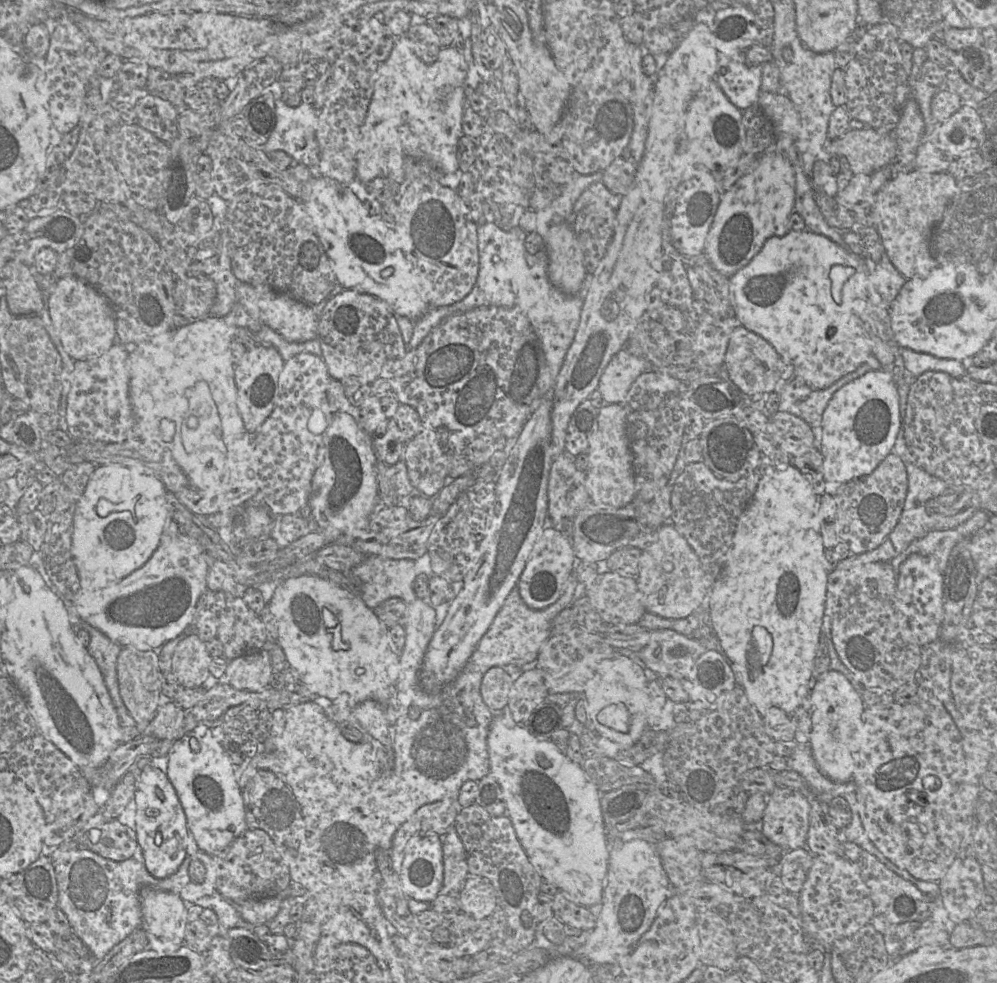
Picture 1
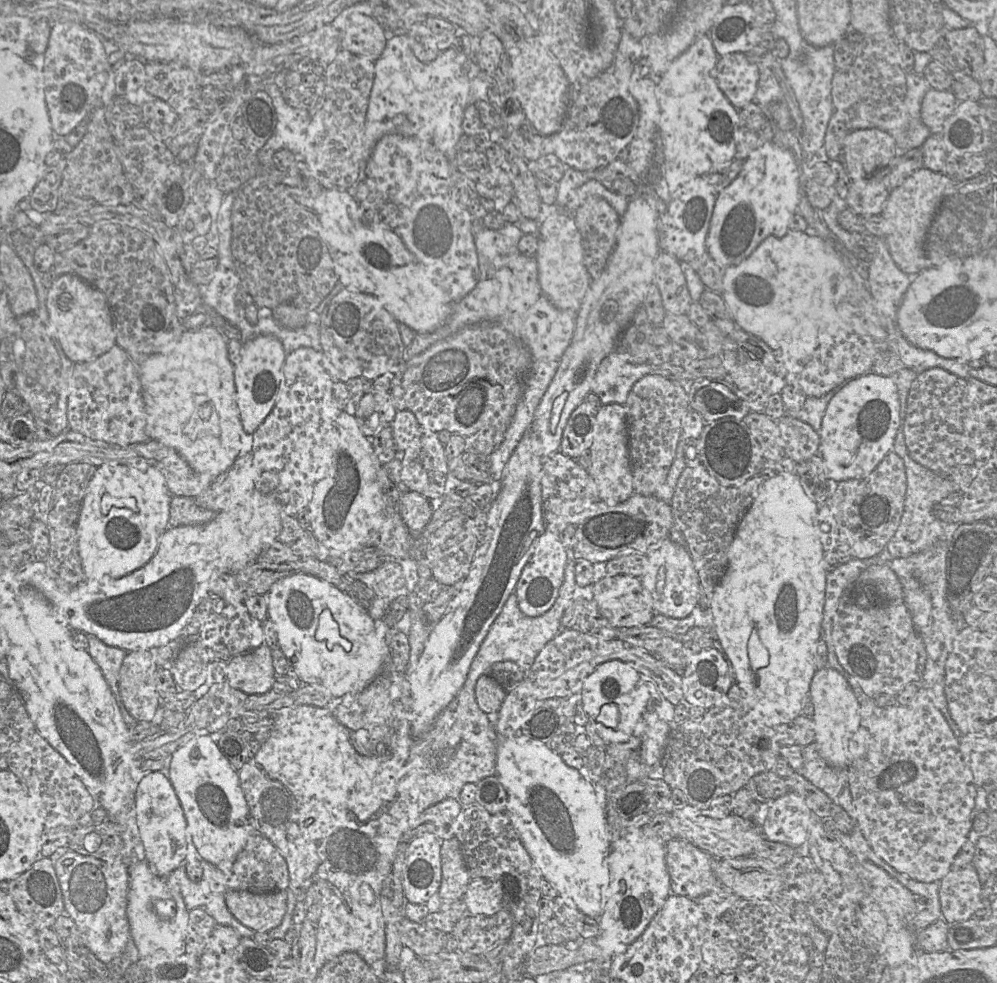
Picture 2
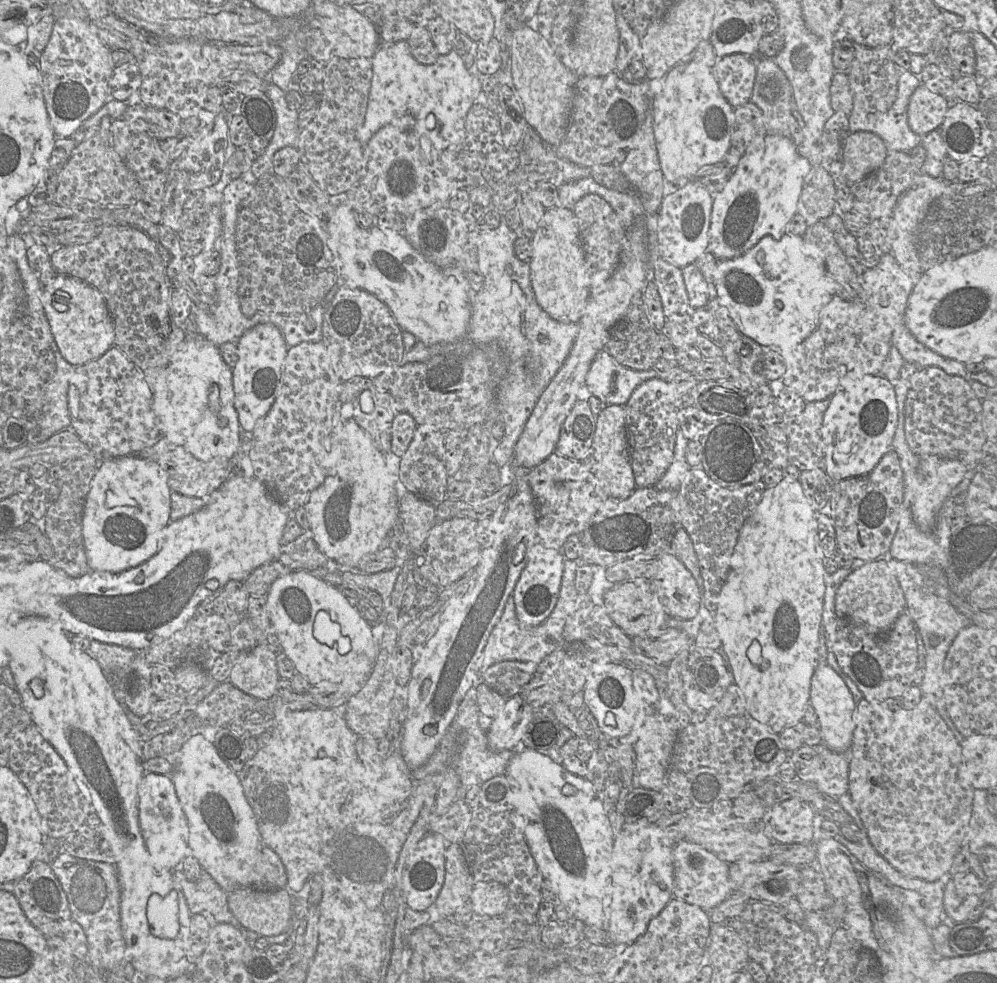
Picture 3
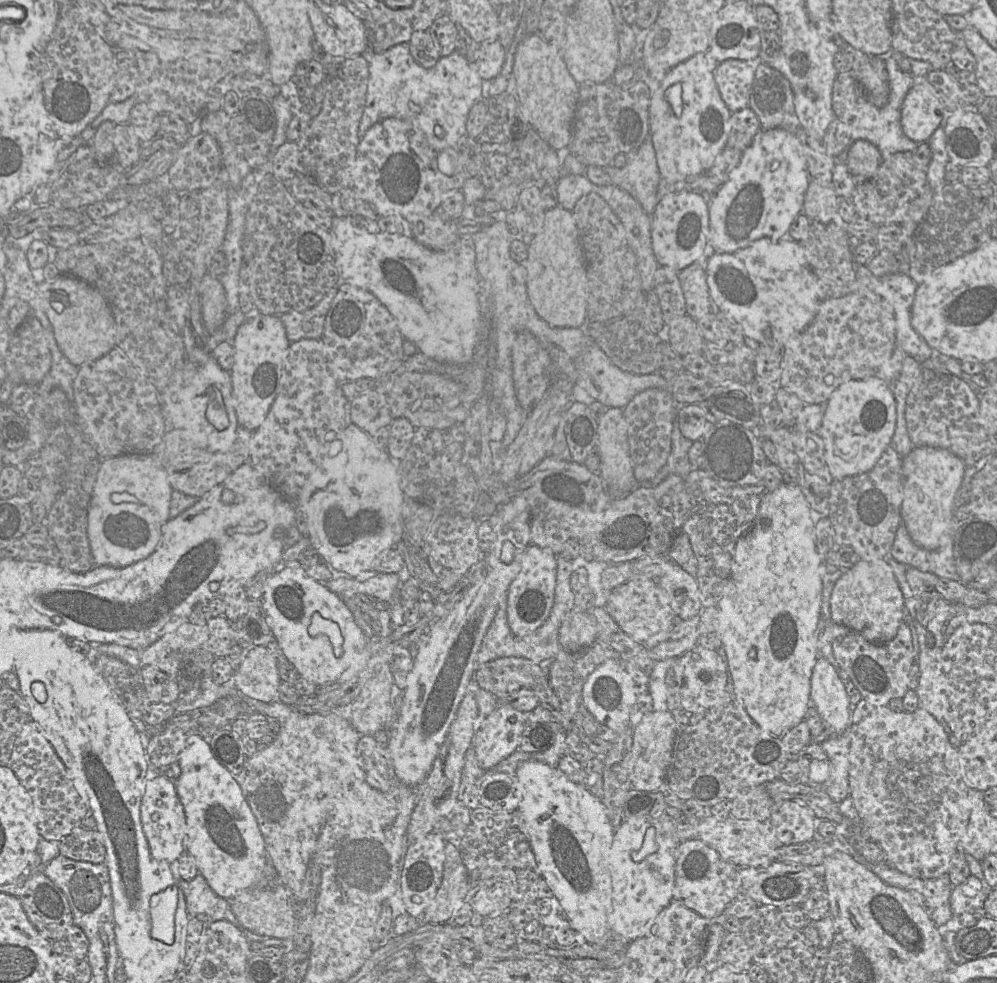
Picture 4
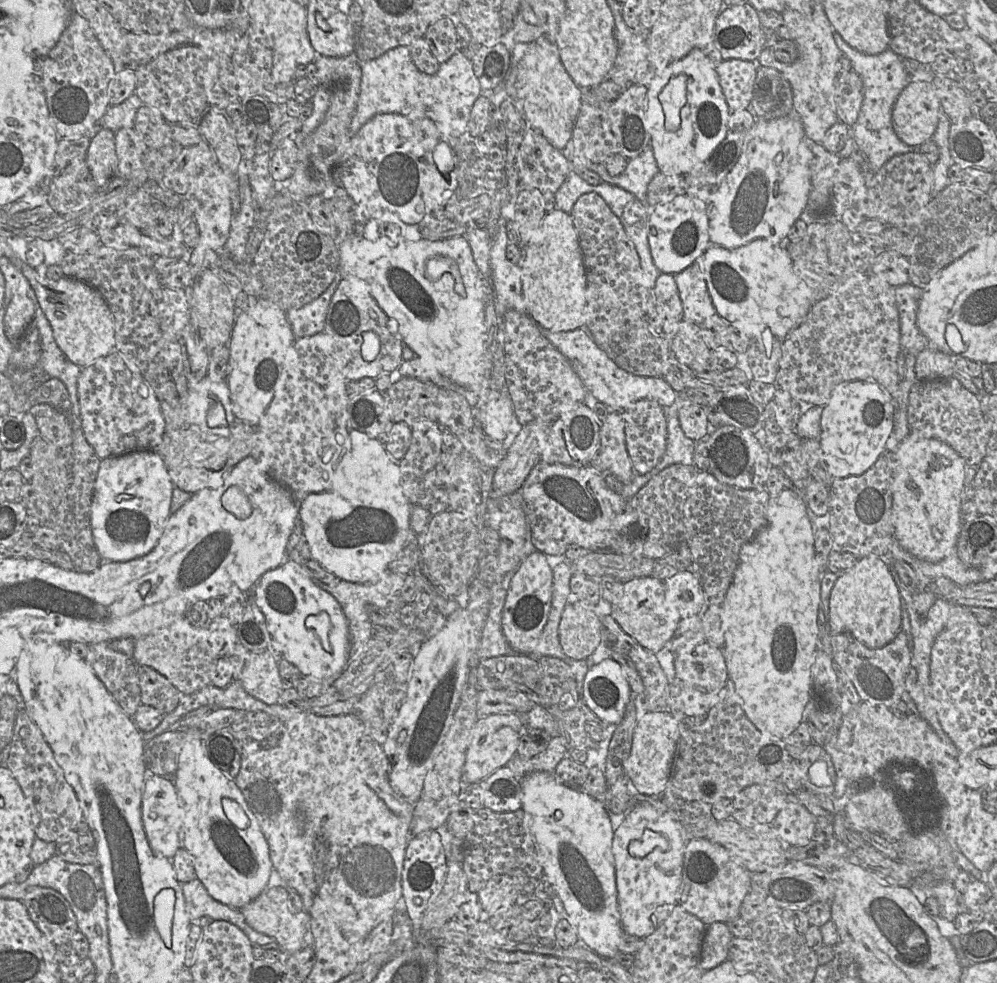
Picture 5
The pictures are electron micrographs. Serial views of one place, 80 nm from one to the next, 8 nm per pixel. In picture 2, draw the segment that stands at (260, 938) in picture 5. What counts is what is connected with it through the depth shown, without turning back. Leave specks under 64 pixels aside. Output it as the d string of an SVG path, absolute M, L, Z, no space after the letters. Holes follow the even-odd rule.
M203 859L200 863L203 877L198 883L187 877L185 865L181 865L166 878L168 885L179 890L188 911L203 909L218 925L230 926L241 937L253 938L255 931L240 923L226 905L227 875Z

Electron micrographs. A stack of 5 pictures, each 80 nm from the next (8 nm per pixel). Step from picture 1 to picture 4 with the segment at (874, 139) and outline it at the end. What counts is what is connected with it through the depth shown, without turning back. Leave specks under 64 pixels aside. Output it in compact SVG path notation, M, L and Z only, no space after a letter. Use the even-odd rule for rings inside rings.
M855 140L848 151L847 168L858 184L871 178L883 162L882 155L873 143L867 140Z

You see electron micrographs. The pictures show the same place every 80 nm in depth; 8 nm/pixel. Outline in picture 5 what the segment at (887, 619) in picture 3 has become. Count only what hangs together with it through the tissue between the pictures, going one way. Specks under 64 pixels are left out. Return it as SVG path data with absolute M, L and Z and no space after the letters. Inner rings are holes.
M876 555L864 556L837 578L830 594L829 626L831 634L850 634L869 648L884 647L895 639L902 630L901 595L892 578L888 559Z

